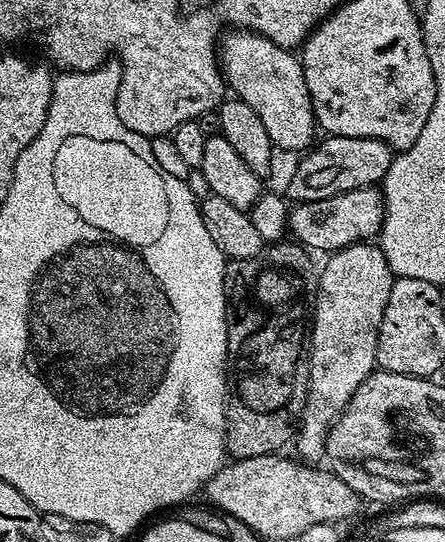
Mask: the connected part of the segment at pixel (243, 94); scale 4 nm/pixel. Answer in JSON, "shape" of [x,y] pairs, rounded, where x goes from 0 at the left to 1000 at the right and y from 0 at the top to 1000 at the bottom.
{"shape":[[[560,57],[517,59],[526,61],[510,65],[508,77],[503,68],[494,83],[494,125],[515,170],[584,212],[618,277],[694,277],[708,258],[710,225],[676,111],[654,92],[611,79],[598,68]]]}

